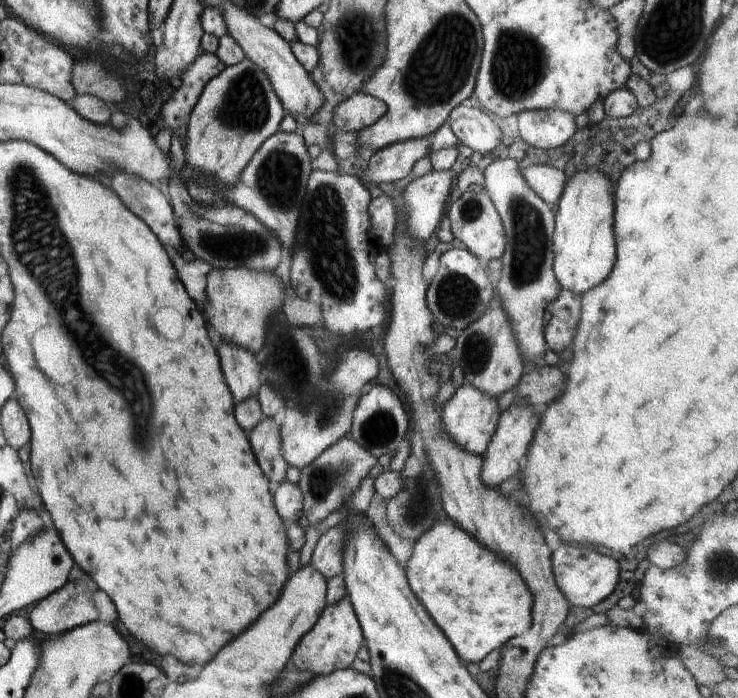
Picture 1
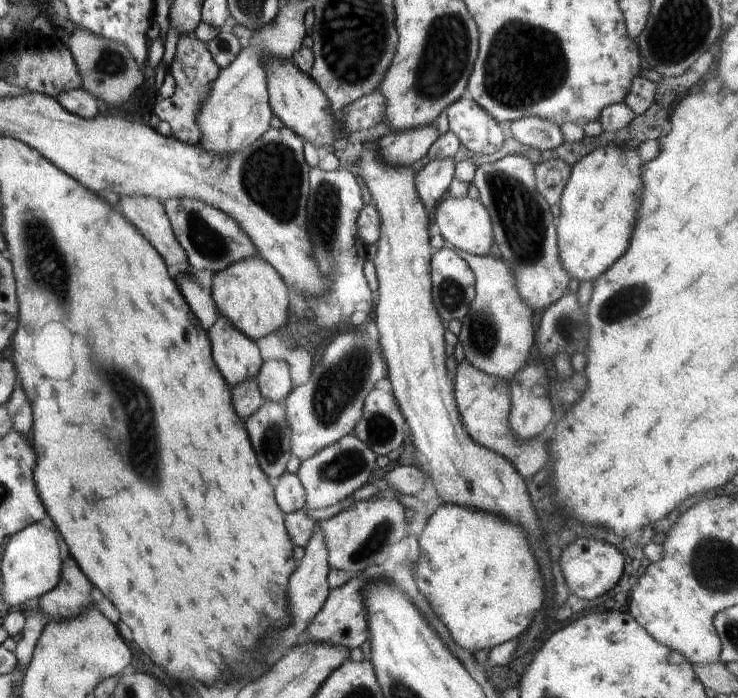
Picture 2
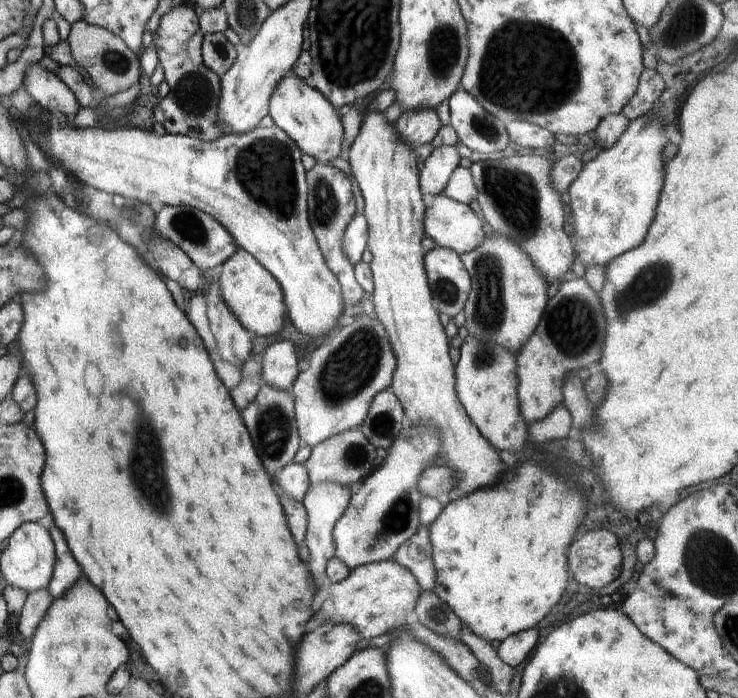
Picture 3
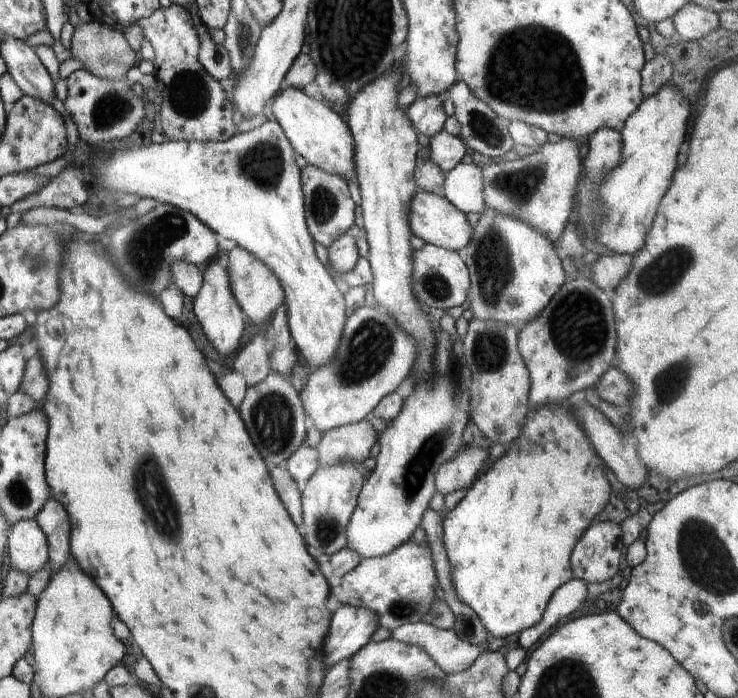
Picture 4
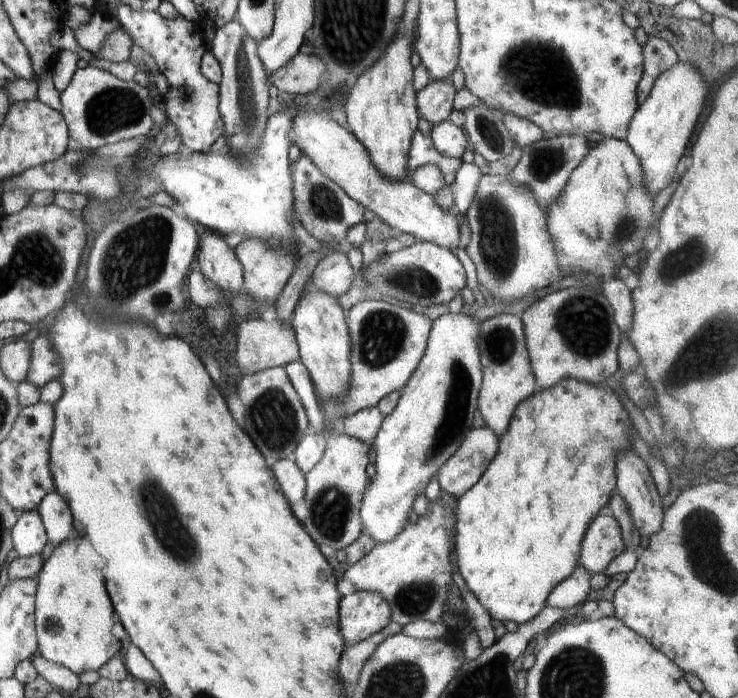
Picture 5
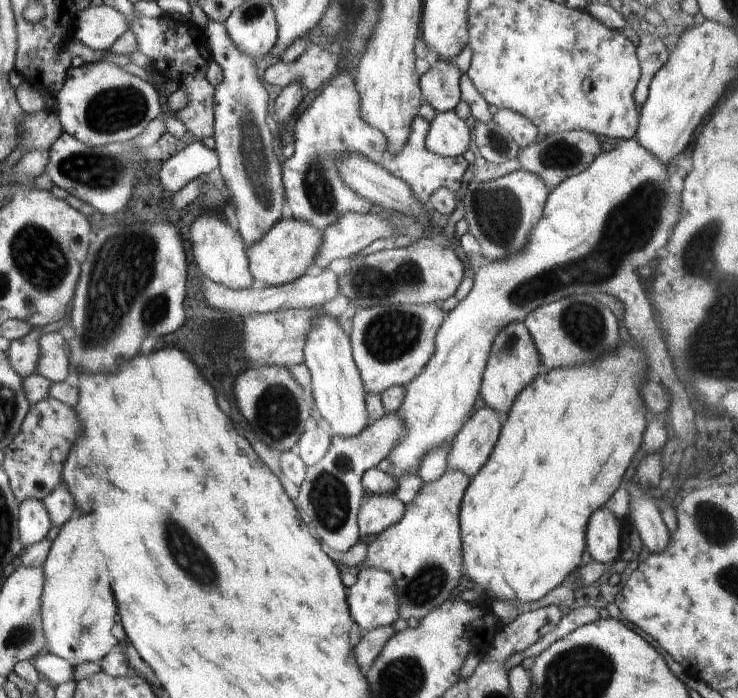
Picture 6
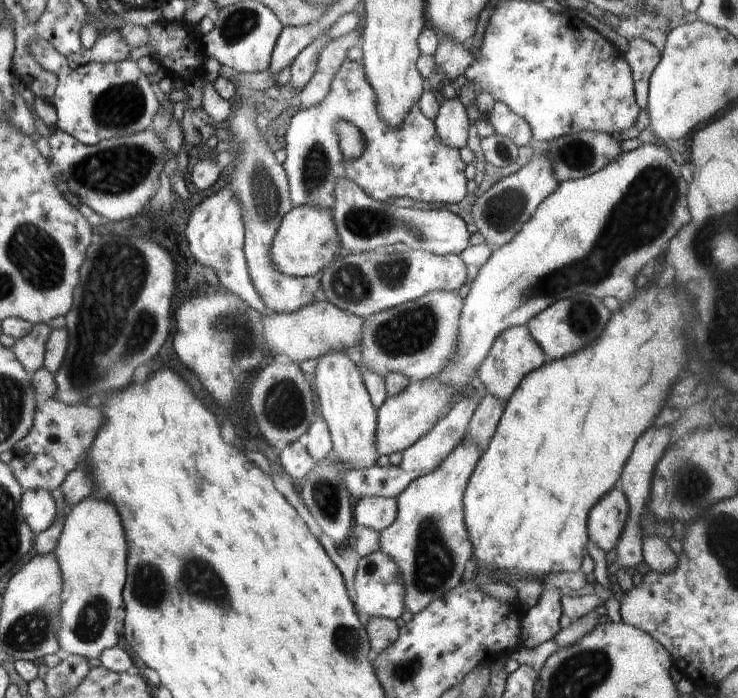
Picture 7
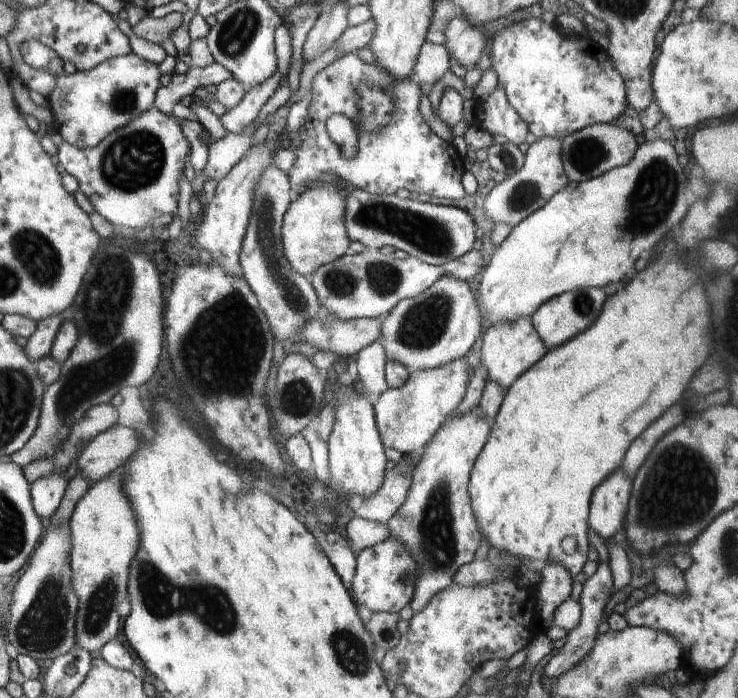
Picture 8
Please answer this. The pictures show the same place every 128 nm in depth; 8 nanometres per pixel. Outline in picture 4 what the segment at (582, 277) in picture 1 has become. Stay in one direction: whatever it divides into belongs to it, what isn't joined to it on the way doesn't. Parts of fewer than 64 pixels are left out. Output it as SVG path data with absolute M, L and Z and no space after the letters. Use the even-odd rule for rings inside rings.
M666 83L655 95L645 98L640 106L625 120L624 128L621 130L623 138L623 156L621 164L618 165L606 177L601 178L597 189L597 199L601 202L601 213L603 222L596 225L598 242L607 246L610 250L621 255L636 255L645 243L645 236L651 227L659 202L666 194L674 176L676 167L676 156L680 152L680 146L685 144L688 137L688 118L690 116L690 104L684 100L684 95L678 87Z

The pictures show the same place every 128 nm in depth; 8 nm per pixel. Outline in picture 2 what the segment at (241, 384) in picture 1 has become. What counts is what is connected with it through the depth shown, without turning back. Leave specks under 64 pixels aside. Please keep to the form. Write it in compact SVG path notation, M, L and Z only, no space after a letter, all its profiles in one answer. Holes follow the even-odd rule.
M220 315L207 332L212 344L212 358L232 388L258 376L264 361L257 342L248 339Z

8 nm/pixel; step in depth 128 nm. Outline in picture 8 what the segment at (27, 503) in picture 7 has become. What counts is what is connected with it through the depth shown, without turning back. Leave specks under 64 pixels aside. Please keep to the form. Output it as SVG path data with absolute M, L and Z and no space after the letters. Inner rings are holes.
M52 472L52 476L42 476L30 485L32 508L38 518L49 518L60 507L67 488L66 478L60 472Z

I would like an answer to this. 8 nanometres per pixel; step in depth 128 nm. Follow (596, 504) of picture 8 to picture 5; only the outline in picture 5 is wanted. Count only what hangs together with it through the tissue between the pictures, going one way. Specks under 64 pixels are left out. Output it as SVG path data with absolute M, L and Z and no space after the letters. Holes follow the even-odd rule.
M599 514L585 532L579 564L592 575L602 574L604 569L624 552L620 526L614 516Z

